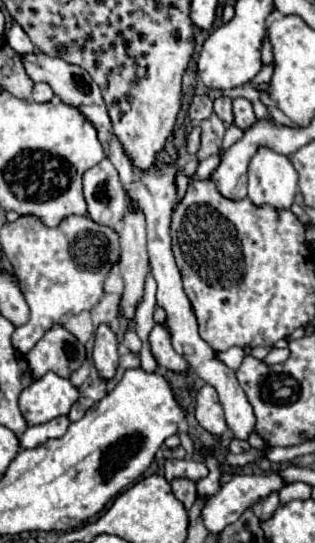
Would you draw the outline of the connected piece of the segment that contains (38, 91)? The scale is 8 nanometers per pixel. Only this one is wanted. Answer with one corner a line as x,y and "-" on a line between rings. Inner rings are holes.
36,83
36,85
34,85
32,99
34,99
36,103
48,103
52,97
54,97
54,93
52,93
52,89
50,89
48,83

